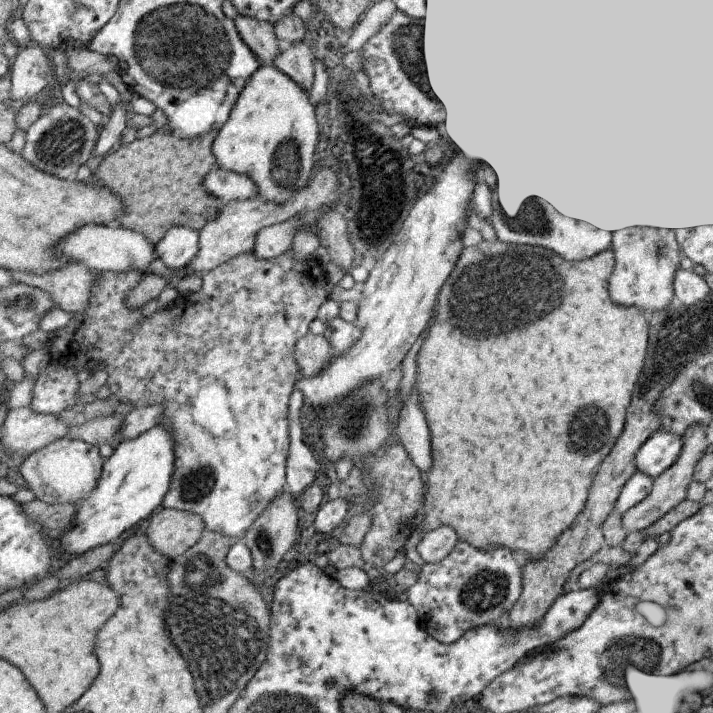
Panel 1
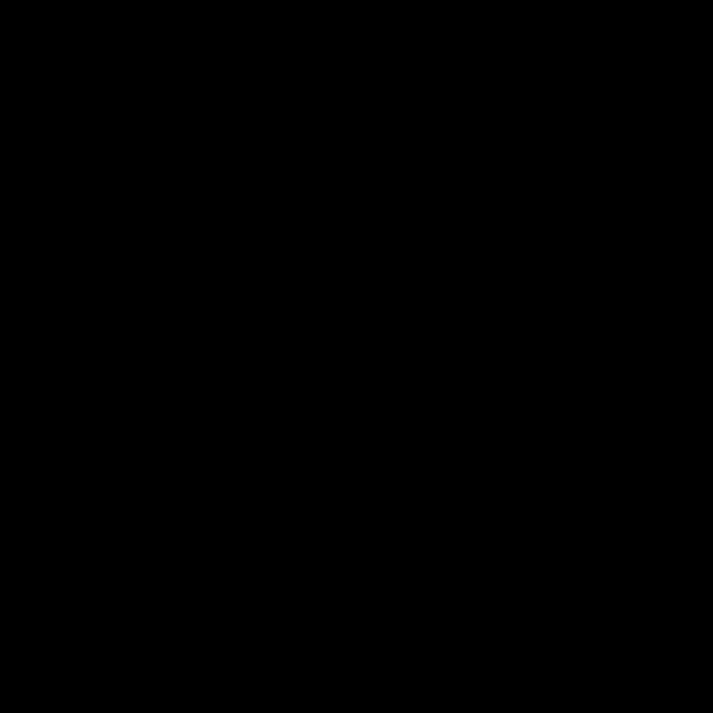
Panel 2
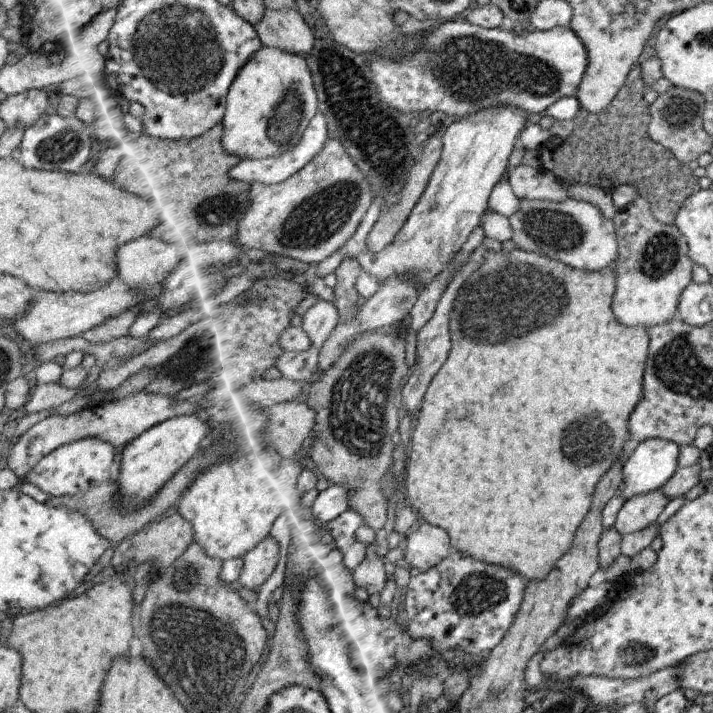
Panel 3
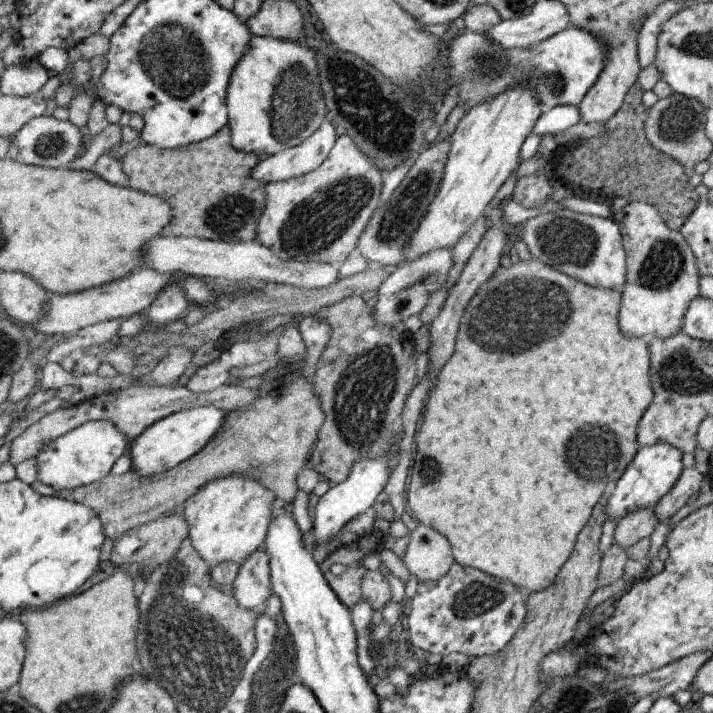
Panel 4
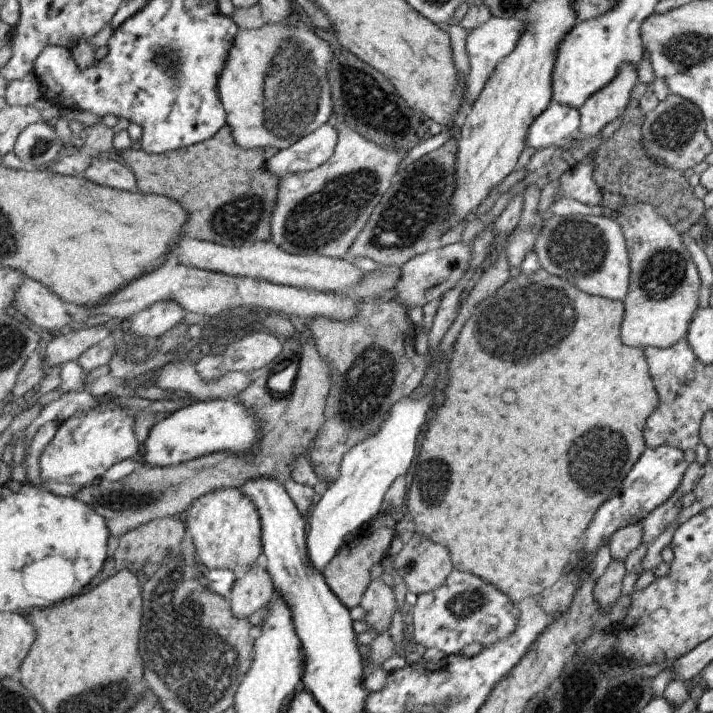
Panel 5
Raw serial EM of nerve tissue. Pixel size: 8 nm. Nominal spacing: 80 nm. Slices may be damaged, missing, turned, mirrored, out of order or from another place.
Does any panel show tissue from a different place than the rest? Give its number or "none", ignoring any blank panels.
none

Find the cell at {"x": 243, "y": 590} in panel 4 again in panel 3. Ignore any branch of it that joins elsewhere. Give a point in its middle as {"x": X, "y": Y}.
{"x": 261, "y": 563}

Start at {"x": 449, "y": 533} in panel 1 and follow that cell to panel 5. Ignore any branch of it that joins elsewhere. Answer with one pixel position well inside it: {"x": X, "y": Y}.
{"x": 424, "y": 565}

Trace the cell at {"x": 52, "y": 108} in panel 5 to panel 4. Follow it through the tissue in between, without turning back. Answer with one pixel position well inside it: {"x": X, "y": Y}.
{"x": 12, "y": 112}

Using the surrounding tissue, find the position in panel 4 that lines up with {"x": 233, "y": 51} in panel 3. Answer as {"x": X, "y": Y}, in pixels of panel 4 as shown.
{"x": 235, "y": 55}

